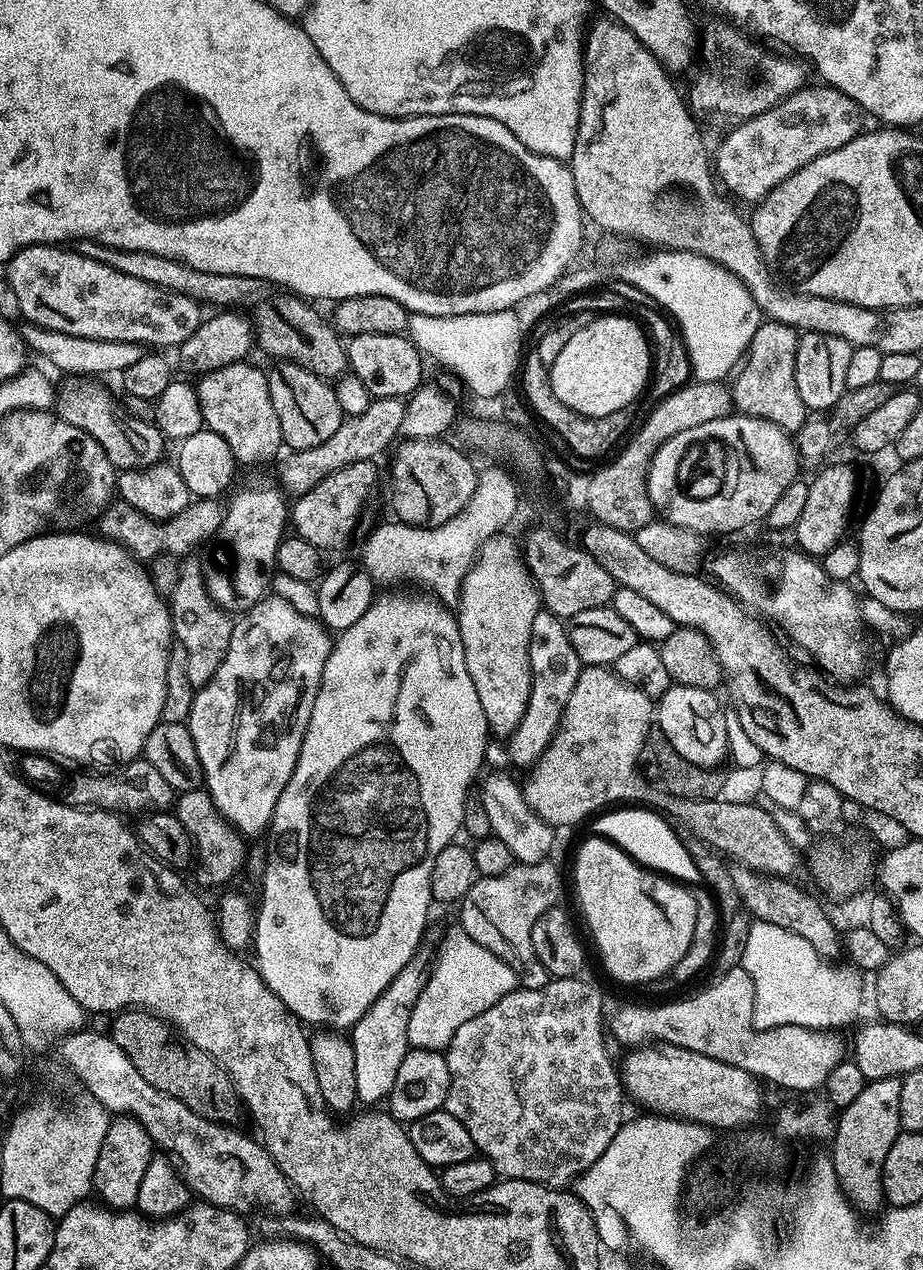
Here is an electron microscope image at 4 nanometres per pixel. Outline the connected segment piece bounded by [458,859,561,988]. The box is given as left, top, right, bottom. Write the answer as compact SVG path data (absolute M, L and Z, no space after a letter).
M551 859L533 864L516 862L502 874L480 876L458 905L459 927L464 928L478 946L486 946L486 950L502 958L526 988L541 988L550 979L542 962L538 962L538 954L534 954L532 935L538 918L561 903L560 872L552 863Z

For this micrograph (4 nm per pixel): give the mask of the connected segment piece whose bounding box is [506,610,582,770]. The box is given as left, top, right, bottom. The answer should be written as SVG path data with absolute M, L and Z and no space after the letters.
M547 610L534 614L534 626L530 626L530 698L526 702L522 722L518 722L506 740L509 758L523 770L531 769L555 738L566 702L570 702L570 690L574 690L574 682L578 682L581 667L578 654L574 654L574 646L570 646L565 621Z

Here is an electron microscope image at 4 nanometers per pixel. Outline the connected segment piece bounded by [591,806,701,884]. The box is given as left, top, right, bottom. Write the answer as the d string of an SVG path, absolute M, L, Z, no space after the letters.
M620 806L597 815L595 820L591 829L595 835L619 845L636 863L649 871L659 872L684 884L701 881L698 866L694 865L683 840L677 836L675 827L661 813L644 806Z

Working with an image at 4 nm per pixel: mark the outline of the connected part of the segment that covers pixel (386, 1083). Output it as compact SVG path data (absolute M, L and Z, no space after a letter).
M424 954L413 956L405 968L396 976L392 985L374 1002L374 1006L350 1029L350 1039L354 1050L354 1082L356 1098L361 1105L376 1106L387 1101L394 1090L394 1078L398 1078L398 1066L410 1051L408 1026L410 1010L424 989L426 973L430 968L429 957Z

